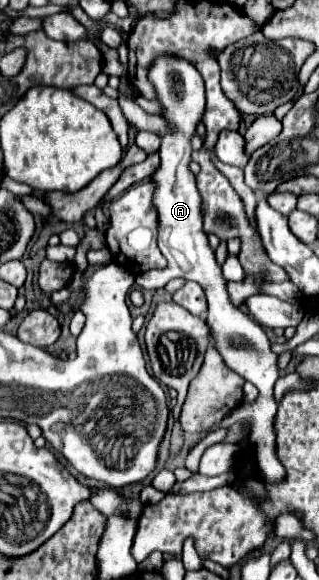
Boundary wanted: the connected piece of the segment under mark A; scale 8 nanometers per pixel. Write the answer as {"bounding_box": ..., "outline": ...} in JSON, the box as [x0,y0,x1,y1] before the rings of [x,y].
{"bounding_box":[135,57,285,481],"outline":[[[157,57],[151,65],[149,79],[155,85],[159,103],[165,109],[165,119],[171,121],[171,135],[165,135],[161,141],[161,165],[153,173],[153,181],[157,183],[153,203],[159,213],[159,249],[169,261],[169,265],[163,270],[149,270],[135,277],[135,283],[143,289],[161,289],[171,279],[183,277],[193,279],[203,285],[209,301],[209,313],[207,313],[207,325],[213,331],[215,349],[219,349],[219,355],[223,357],[225,365],[229,365],[231,371],[239,373],[245,381],[251,381],[259,389],[259,397],[253,403],[243,401],[237,409],[233,409],[219,425],[215,427],[229,427],[224,442],[239,443],[244,438],[243,427],[240,424],[251,425],[251,443],[257,453],[257,465],[263,473],[265,481],[281,481],[285,477],[285,469],[275,457],[275,433],[273,433],[273,417],[277,411],[277,403],[273,401],[273,385],[279,379],[279,355],[271,351],[271,343],[263,331],[263,327],[257,325],[249,315],[245,315],[239,307],[233,307],[229,303],[229,295],[225,289],[225,279],[221,277],[221,267],[215,261],[215,253],[209,249],[207,235],[203,233],[201,223],[201,197],[195,187],[195,175],[189,171],[187,163],[191,161],[191,135],[195,133],[197,123],[201,121],[203,109],[205,109],[205,95],[203,95],[203,79],[197,73],[197,69],[175,57]]]}

